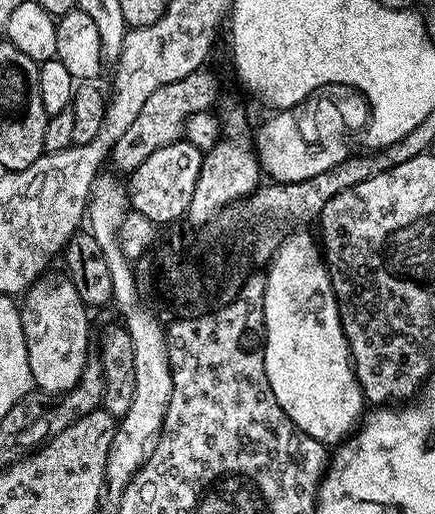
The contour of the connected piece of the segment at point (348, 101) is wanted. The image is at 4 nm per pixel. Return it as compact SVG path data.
M325 84L313 90L292 108L284 108L253 132L253 155L260 169L280 184L300 184L302 180L325 174L352 155L351 143L362 137L369 119L367 99L344 84Z

